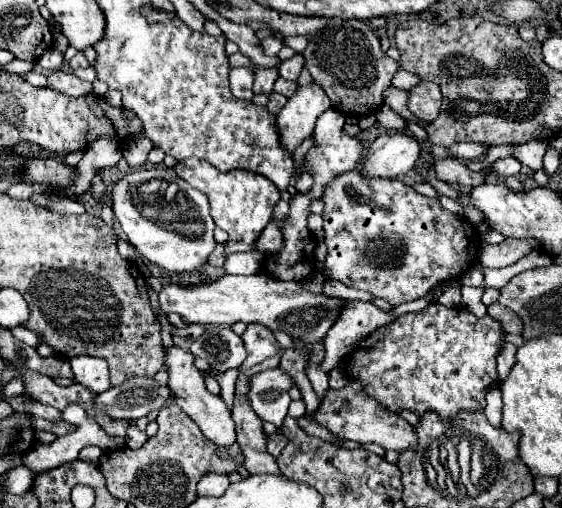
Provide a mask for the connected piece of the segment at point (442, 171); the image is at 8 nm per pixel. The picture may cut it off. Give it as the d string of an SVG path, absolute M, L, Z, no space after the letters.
M454 158L436 160L434 172L436 172L438 180L448 182L452 186L460 186L460 188L472 188L472 186L478 186L484 182L484 172L472 172Z

